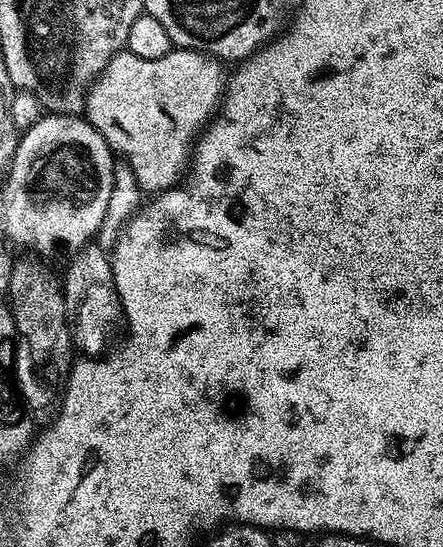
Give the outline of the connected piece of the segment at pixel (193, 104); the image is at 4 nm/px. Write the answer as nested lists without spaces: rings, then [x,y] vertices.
[[[174,48],[167,52],[167,56],[159,56],[159,60],[143,60],[143,56],[135,56],[131,51],[123,49],[115,56],[111,56],[111,60],[101,69],[100,74],[93,79],[85,95],[84,117],[89,119],[89,123],[96,128],[99,136],[103,136],[103,140],[109,145],[114,155],[120,156],[129,165],[131,172],[135,172],[135,180],[141,186],[142,191],[160,192],[168,190],[182,177],[187,166],[187,159],[191,154],[191,147],[198,137],[199,131],[210,121],[215,107],[222,101],[223,74],[221,78],[221,69],[223,69],[223,66],[218,59],[207,54],[200,54],[197,50]]]

